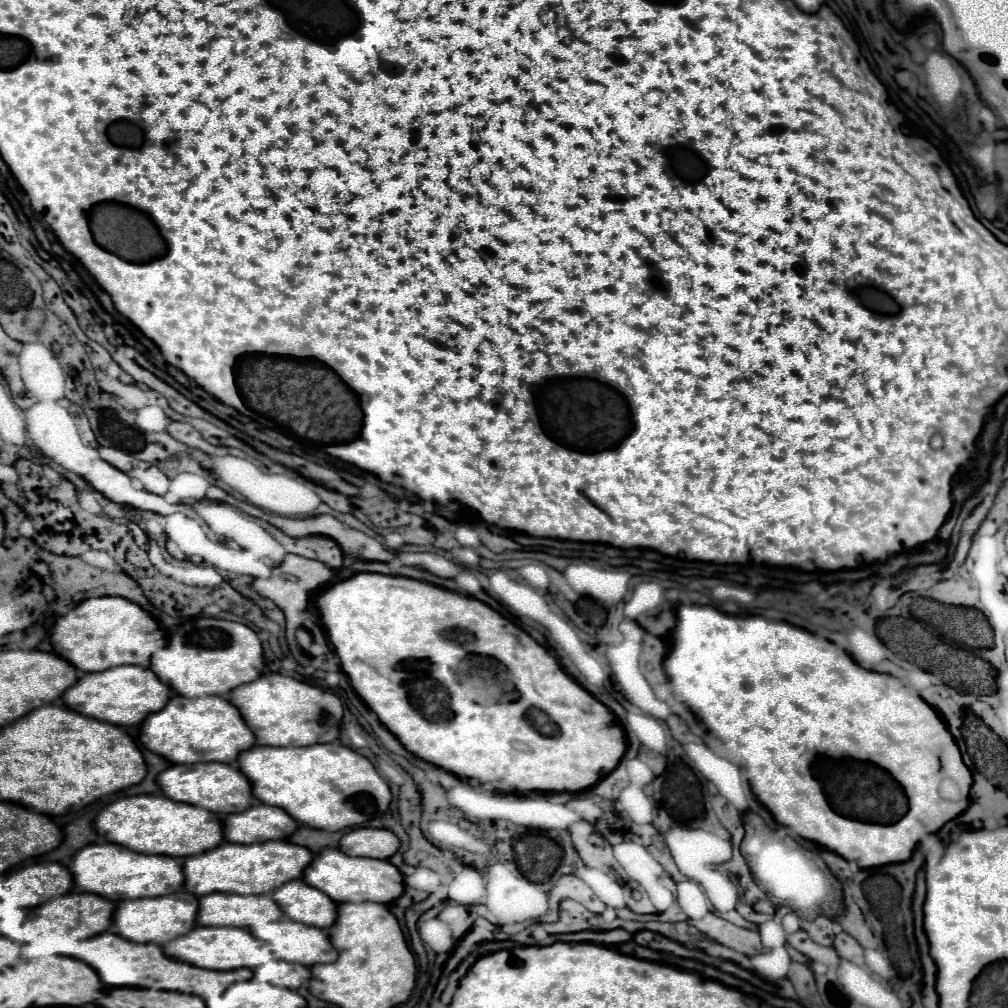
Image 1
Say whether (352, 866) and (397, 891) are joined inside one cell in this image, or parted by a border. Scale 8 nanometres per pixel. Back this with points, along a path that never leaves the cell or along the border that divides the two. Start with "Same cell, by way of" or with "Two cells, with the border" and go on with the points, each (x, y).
Same cell, by way of (372, 877)

